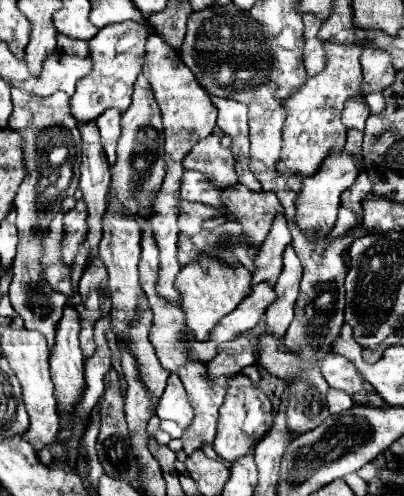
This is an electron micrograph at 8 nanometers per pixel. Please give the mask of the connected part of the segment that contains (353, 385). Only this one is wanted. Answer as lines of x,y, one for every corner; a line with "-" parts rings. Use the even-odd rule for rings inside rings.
337,354
325,356
325,360
321,360
321,372
331,388
343,390
349,396
357,392
365,392
363,382
357,374
357,368
343,356
337,356

